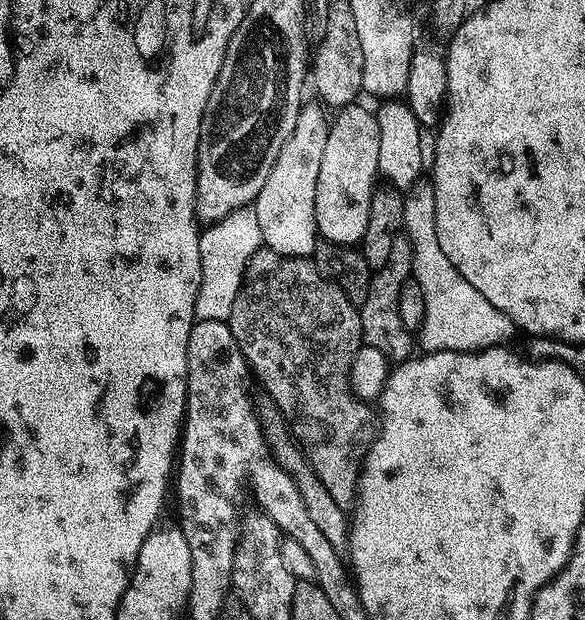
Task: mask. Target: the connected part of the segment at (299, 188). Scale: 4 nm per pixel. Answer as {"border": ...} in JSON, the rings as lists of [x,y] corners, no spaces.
{"border":[[[308,101],[302,105],[295,128],[288,137],[287,144],[280,150],[267,183],[260,189],[259,196],[253,203],[256,218],[273,218],[273,222],[259,222],[259,228],[261,233],[273,230],[264,245],[281,255],[310,257],[319,241],[315,220],[315,182],[318,179],[331,122],[326,114],[326,107],[322,103],[313,102]]]}

